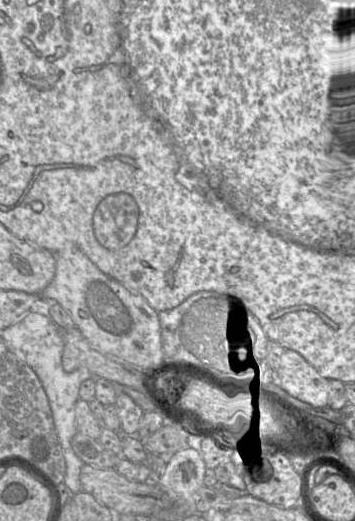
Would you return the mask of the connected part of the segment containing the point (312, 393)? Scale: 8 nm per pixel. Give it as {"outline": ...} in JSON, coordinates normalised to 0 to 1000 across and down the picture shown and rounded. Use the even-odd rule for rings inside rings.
{"outline":[[[803,672],[783,724],[789,741],[820,760],[873,775],[882,781],[924,779],[927,731],[944,727],[921,727],[904,722],[839,676],[828,672]]]}

